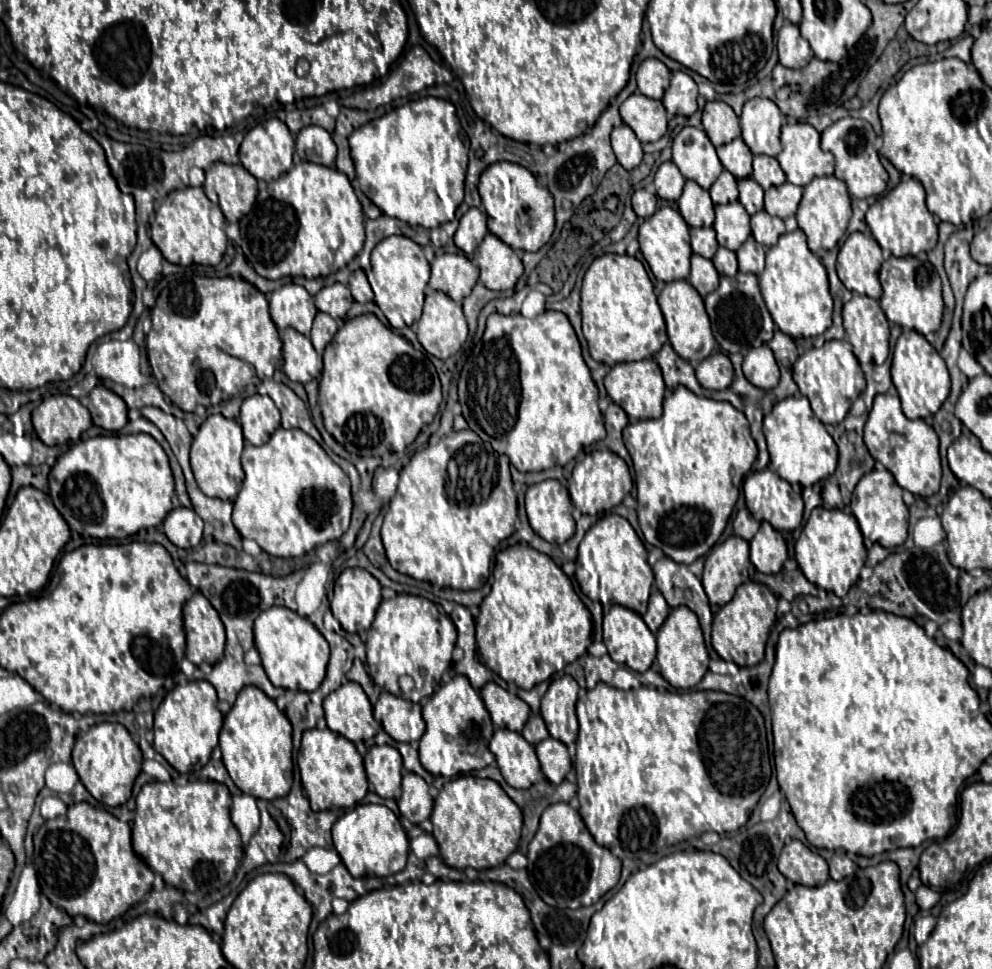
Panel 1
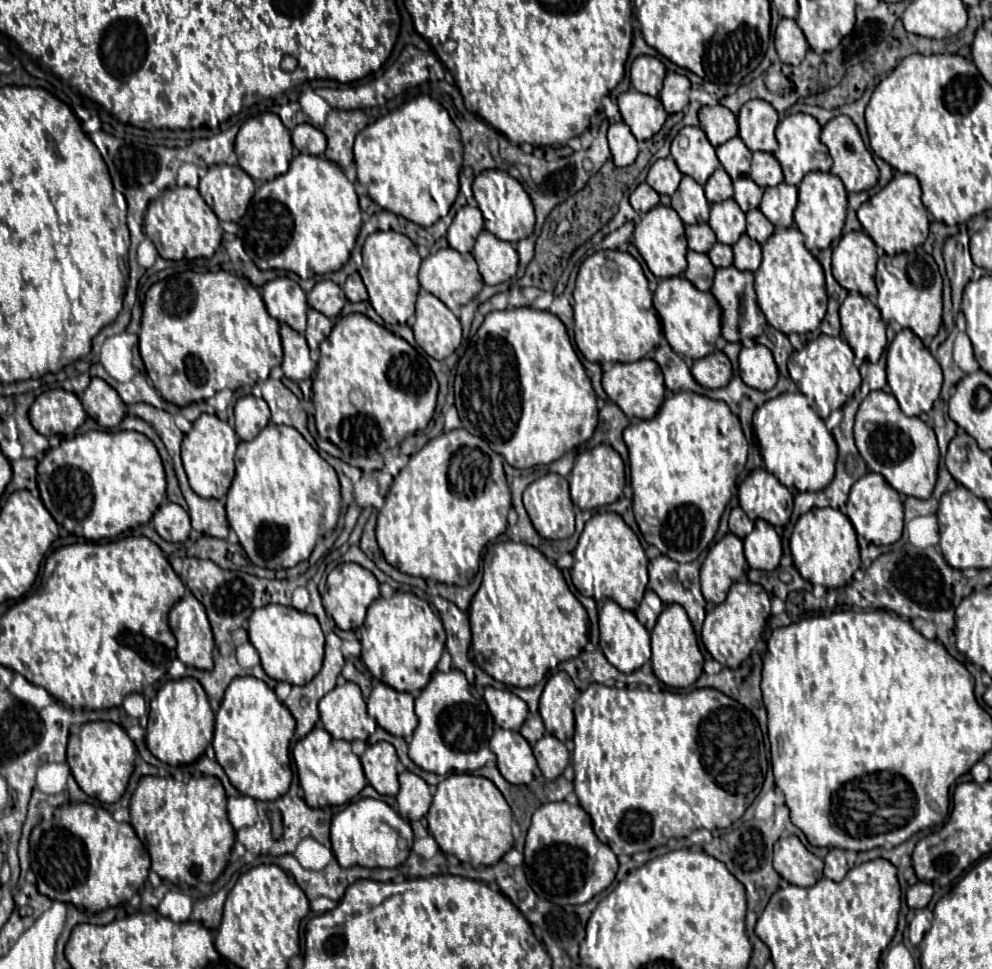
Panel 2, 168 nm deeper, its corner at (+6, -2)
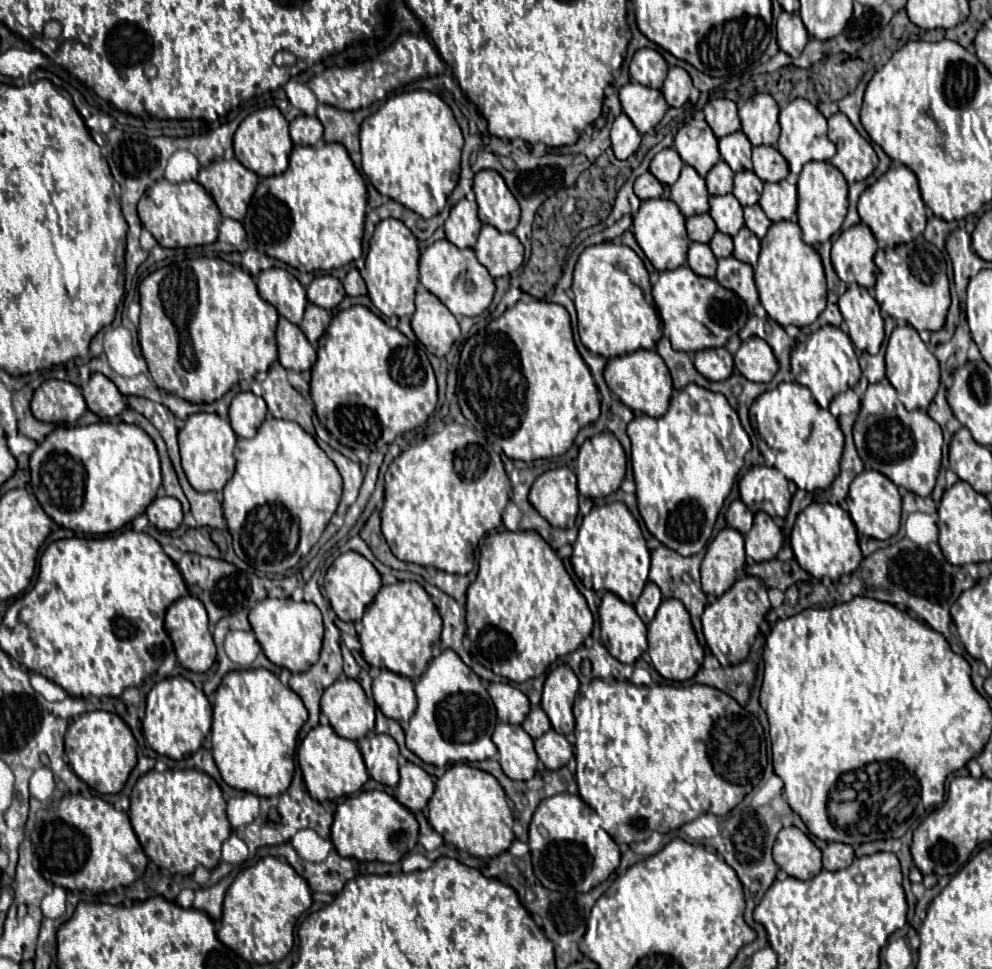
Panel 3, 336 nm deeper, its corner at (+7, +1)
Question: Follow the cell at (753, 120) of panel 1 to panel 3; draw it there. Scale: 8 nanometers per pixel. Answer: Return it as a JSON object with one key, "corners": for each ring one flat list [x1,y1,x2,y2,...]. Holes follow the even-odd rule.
{"corners":[[753,95,741,109,741,131,749,137,751,145,777,145,781,129,777,123,779,107,771,95]]}

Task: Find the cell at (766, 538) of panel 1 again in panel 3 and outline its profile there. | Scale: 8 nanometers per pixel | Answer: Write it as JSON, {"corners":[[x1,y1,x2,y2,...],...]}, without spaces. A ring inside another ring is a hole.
{"corners":[[755,513,753,529,745,535,745,551,747,555,761,563,775,559,783,543,781,529,773,523,773,519,767,513]]}

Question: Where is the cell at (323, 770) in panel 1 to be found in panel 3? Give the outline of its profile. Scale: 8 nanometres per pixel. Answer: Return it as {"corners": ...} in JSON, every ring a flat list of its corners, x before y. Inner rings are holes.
{"corners":[[329,725,313,727,297,749,297,761,303,773,305,787,315,801,335,801,345,795,351,795,363,787,369,779,363,757,355,741,339,737]]}

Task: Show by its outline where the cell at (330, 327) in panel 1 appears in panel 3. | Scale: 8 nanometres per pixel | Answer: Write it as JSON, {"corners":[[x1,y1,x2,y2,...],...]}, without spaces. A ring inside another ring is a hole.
{"corners":[[309,303,305,309,305,317,303,317,299,327,305,333,305,337,309,337,309,343,313,347,317,347,317,341,323,335,323,331,329,327,329,323,331,323,331,311]]}

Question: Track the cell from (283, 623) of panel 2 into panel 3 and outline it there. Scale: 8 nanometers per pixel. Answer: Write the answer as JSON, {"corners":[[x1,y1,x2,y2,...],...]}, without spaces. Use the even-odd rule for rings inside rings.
{"corners":[[267,597,249,611,249,623,259,645,273,665,285,667,291,673,305,673,305,669,311,669,317,663,323,641,323,621,319,609,313,603]]}

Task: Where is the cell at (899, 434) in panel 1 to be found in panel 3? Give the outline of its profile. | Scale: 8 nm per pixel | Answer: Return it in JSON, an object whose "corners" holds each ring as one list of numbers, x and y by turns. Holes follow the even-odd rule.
{"corners":[[875,383,867,387,859,419,853,427,853,439,865,469,875,469,887,475,897,487,915,495,931,495,941,467,941,429,925,411,907,411,889,383]]}

